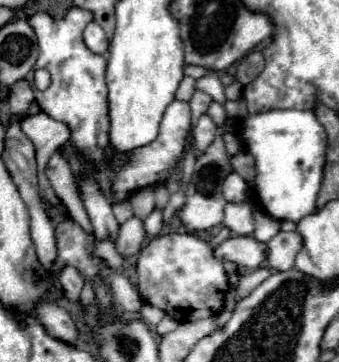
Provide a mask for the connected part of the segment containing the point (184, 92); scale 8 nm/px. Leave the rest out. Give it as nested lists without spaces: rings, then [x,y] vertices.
[[[184,77],[184,79],[180,81],[180,85],[178,85],[176,99],[180,99],[180,101],[190,101],[190,97],[192,97],[194,91],[196,91],[196,87],[194,87],[194,79],[192,79],[192,77]]]

